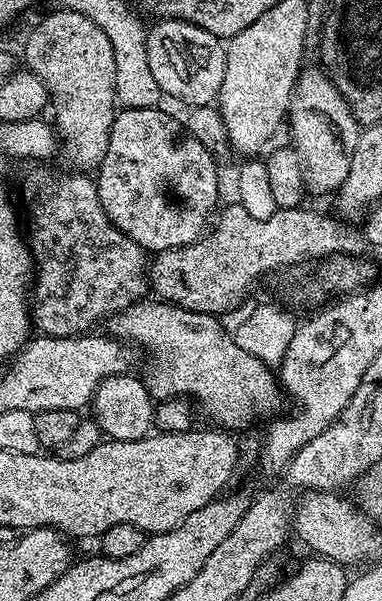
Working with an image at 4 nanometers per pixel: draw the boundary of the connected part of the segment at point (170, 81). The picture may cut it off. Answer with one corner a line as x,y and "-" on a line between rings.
164,18
156,21
157,25
150,27
145,34
147,46
147,62
151,65
151,74
155,82
159,82
162,93
181,104
190,104
190,109
205,105
212,105
217,99
219,90
223,86
225,73
226,45
215,35
186,20
167,20

